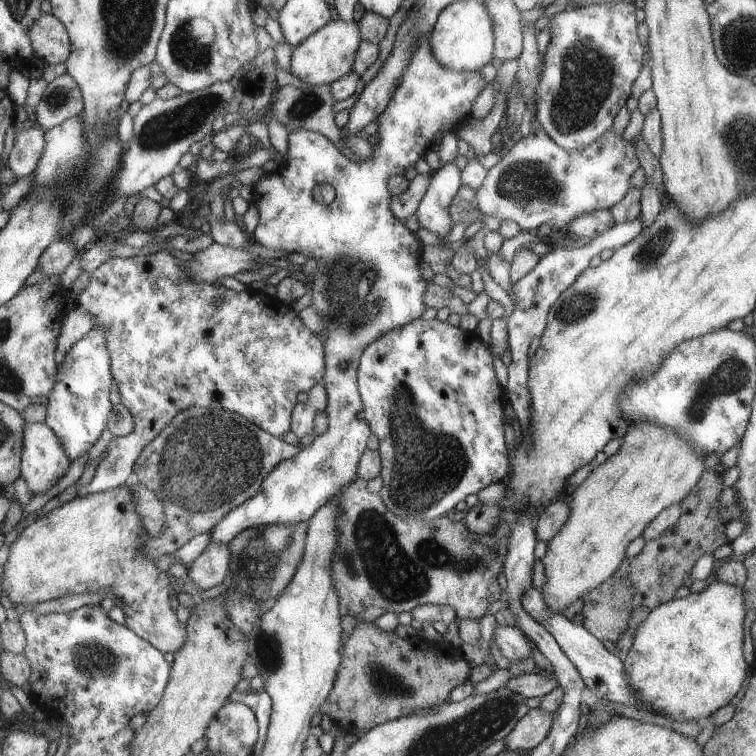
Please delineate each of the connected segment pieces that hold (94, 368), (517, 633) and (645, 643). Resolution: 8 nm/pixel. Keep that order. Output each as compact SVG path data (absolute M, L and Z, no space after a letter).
M95 326L66 357L60 368L59 383L51 394L47 423L59 433L72 462L88 453L102 438L104 430L109 429L110 417L116 408L110 398L115 376L108 342L108 331Z
M497 625L494 628L494 644L512 662L532 656L532 643L526 637L528 636L520 627Z
M716 581L710 584L710 586L707 586L702 592L691 593L685 598L672 599L651 610L648 618L638 626L638 630L634 634L632 648L630 648L624 660L624 670L628 674L630 686L638 694L638 700L644 702L646 706L650 706L650 711L661 716L669 717L672 722L676 720L678 722L702 723L706 718L714 714L714 712L726 706L736 696L736 692L742 688L742 682L746 678L746 672L749 671L748 667L750 664L746 664L746 660L744 660L744 616L746 616L746 601L747 595L743 588Z

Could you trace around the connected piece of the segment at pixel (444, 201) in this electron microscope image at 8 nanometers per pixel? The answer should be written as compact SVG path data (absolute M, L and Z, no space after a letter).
M448 161L432 175L430 186L416 210L422 228L430 230L440 238L446 238L453 226L450 204L460 184L461 170L452 161Z

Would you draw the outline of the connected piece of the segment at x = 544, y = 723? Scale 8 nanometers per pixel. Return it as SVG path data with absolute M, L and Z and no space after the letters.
M542 708L531 709L516 723L515 730L504 740L504 750L528 750L536 748L550 732L553 714Z

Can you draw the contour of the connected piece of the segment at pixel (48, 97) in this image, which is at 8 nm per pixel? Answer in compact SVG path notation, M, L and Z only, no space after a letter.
M69 71L47 86L39 105L33 109L39 126L44 127L46 131L64 124L71 118L83 116L85 110L84 90Z

